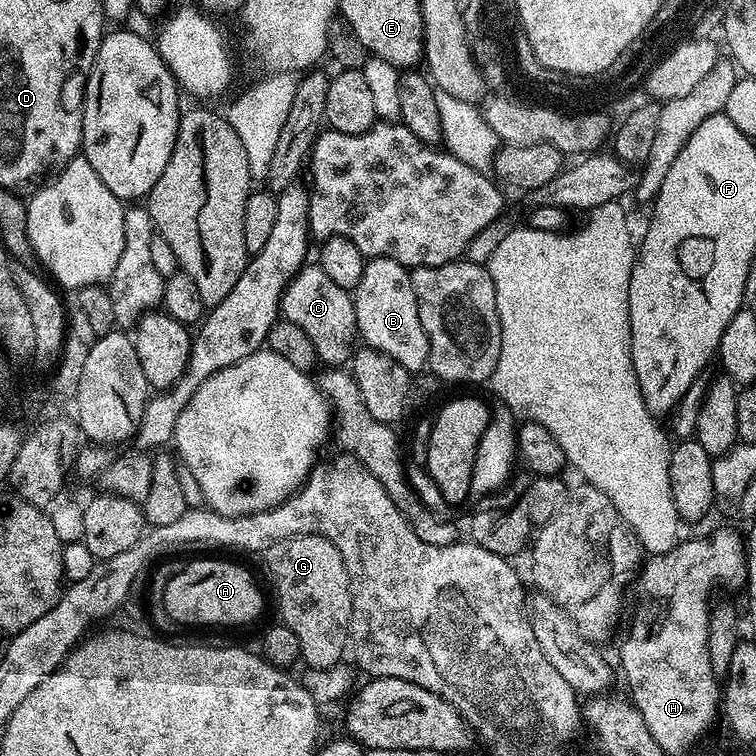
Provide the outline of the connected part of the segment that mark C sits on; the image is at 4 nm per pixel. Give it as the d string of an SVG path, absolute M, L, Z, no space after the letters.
M305 266L289 282L280 299L283 319L294 322L314 342L316 359L324 366L344 366L358 347L356 302L353 293L333 282L330 274L318 266Z

